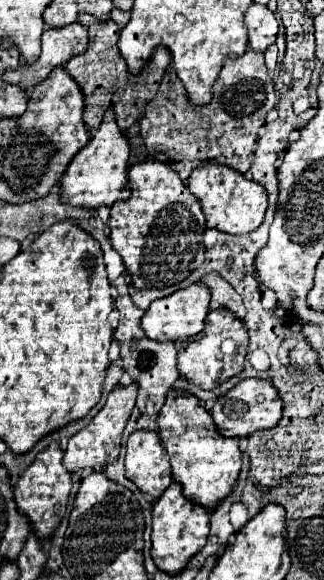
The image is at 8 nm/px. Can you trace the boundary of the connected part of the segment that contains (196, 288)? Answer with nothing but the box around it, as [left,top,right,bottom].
[142,281,210,341]

